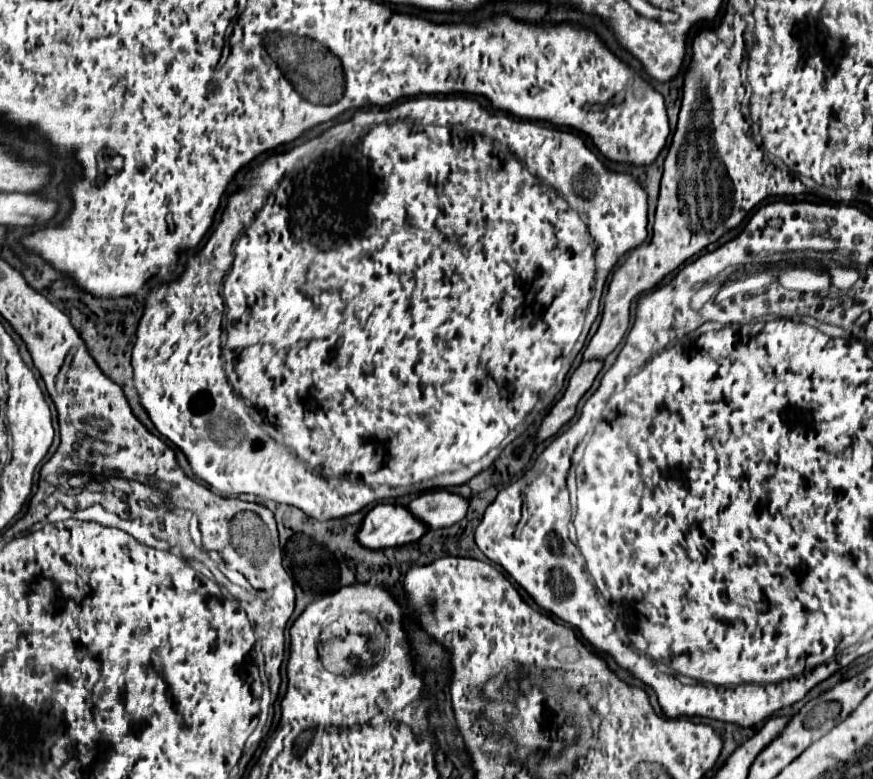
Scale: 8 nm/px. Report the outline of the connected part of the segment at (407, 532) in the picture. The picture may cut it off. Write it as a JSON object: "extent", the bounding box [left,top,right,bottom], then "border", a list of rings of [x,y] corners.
{"extent":[358,505,426,549],"border":[[[376,505],[360,525],[358,541],[366,549],[386,549],[412,543],[426,533],[426,527],[398,505]]]}

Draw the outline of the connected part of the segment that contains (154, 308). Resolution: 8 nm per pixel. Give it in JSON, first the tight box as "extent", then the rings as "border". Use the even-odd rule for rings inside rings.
{"extent":[132,95,648,521],"border":[[[422,95],[406,98],[390,109],[380,109],[380,111],[356,110],[350,121],[334,125],[332,129],[328,129],[320,137],[310,139],[304,145],[294,147],[288,153],[268,157],[252,173],[252,177],[246,181],[244,189],[230,197],[220,225],[214,229],[214,233],[210,235],[204,249],[192,261],[188,261],[186,271],[178,279],[178,283],[176,285],[158,285],[146,297],[146,311],[140,319],[138,339],[136,339],[134,351],[132,351],[134,381],[136,381],[136,389],[140,393],[140,399],[142,399],[142,407],[148,411],[148,415],[150,415],[152,423],[156,425],[156,429],[160,431],[160,435],[164,435],[178,449],[182,449],[192,471],[200,479],[204,479],[210,487],[214,487],[216,491],[222,491],[222,495],[250,493],[250,495],[257,496],[261,502],[276,501],[276,503],[294,505],[294,507],[302,509],[308,517],[314,517],[318,521],[326,521],[326,519],[340,519],[340,517],[352,515],[352,513],[360,511],[362,507],[370,505],[372,501],[386,499],[386,497],[390,497],[386,493],[390,489],[396,489],[396,487],[404,487],[404,489],[414,487],[414,489],[422,491],[422,489],[432,489],[432,487],[459,486],[468,482],[481,471],[488,469],[503,449],[526,431],[529,426],[529,422],[526,421],[528,413],[536,405],[540,391],[546,391],[550,387],[548,394],[541,392],[541,410],[546,411],[552,407],[553,400],[562,389],[575,357],[584,347],[591,325],[599,315],[600,299],[608,273],[612,271],[612,267],[618,263],[618,259],[624,253],[636,249],[648,237],[648,231],[646,231],[646,225],[648,225],[646,191],[638,185],[638,181],[630,173],[618,173],[618,171],[606,169],[574,131],[550,129],[550,127],[542,127],[542,125],[532,123],[532,121],[518,121],[518,119],[512,119],[512,117],[506,117],[506,115],[496,115],[492,110],[482,109],[478,101],[472,101],[471,98],[462,97],[462,95],[457,97]]]}

